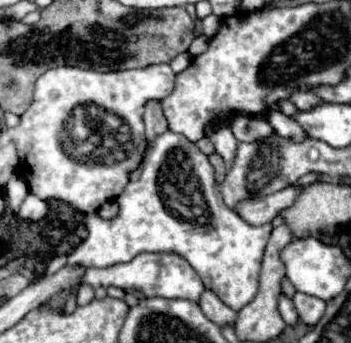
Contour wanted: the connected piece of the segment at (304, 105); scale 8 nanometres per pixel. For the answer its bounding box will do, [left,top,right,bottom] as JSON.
[291,91,323,111]

